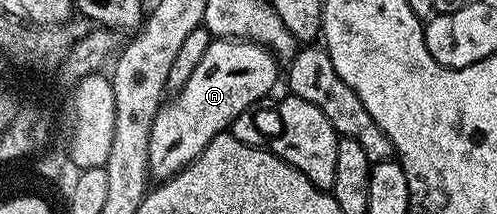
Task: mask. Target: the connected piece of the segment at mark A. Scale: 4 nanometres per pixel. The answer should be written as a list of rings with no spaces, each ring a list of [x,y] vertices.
[[[213,39],[210,47],[206,47],[206,55],[202,55],[202,63],[194,67],[194,75],[186,79],[186,87],[182,87],[179,93],[161,104],[154,119],[154,127],[150,127],[149,174],[157,182],[166,181],[176,173],[182,172],[198,155],[202,155],[210,139],[231,130],[238,115],[249,112],[255,101],[262,100],[275,87],[276,65],[278,66],[277,58],[265,45],[257,45],[254,41],[243,39]]]

